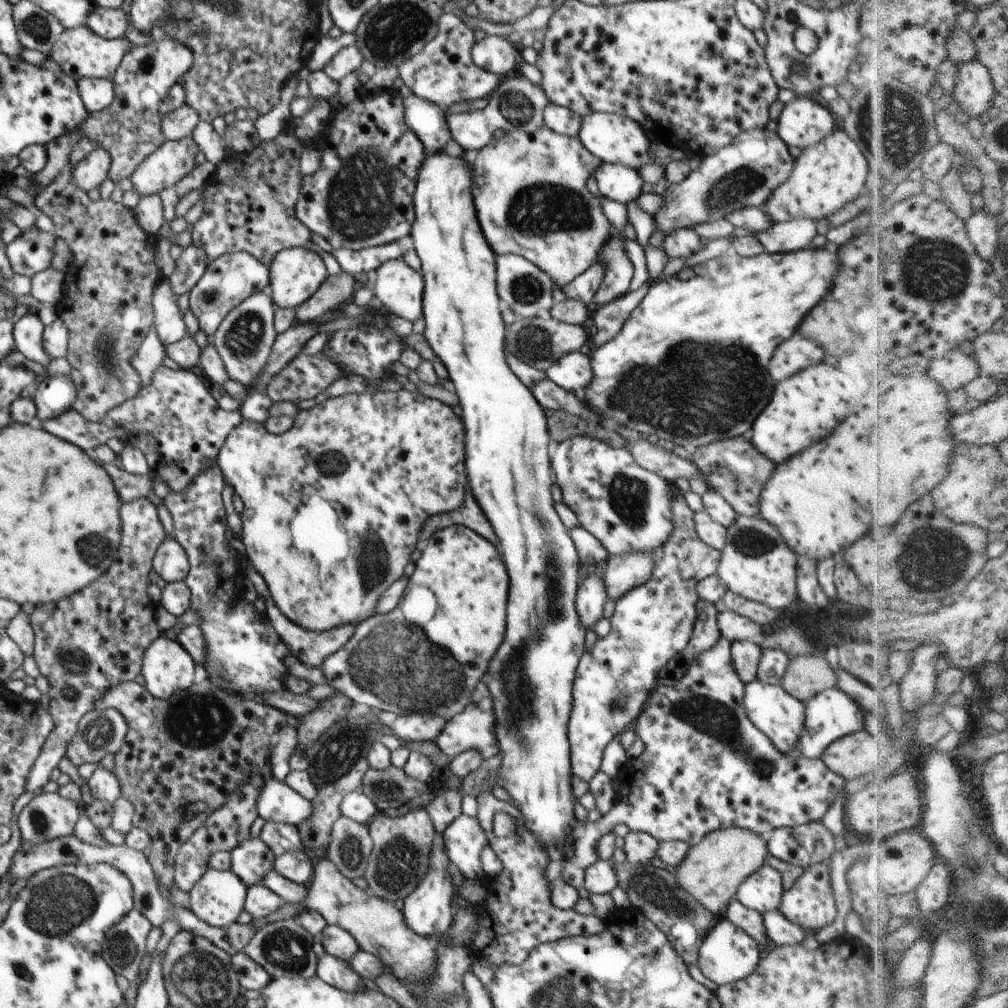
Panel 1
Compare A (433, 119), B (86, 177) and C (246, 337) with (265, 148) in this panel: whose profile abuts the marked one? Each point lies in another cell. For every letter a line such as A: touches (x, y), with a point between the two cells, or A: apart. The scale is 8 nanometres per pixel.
A: apart
B: apart
C: apart

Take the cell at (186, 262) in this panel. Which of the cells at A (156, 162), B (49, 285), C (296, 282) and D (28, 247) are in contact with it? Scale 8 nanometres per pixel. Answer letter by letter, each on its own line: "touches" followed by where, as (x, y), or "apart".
A: apart
B: apart
C: apart
D: apart

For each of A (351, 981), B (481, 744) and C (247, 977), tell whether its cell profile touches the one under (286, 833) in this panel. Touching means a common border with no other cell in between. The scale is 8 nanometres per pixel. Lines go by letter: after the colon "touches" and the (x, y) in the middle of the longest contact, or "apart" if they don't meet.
A: apart
B: apart
C: apart

